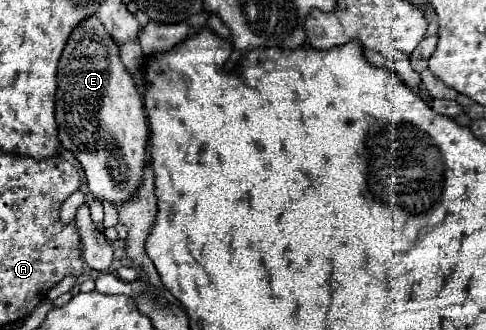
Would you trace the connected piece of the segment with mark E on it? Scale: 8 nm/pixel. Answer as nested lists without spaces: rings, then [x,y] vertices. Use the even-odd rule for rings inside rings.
[[[89,17],[73,29],[59,61],[57,81],[55,119],[61,145],[83,165],[87,187],[99,201],[125,205],[143,181],[149,125],[143,97],[119,59],[119,47],[97,17]]]

